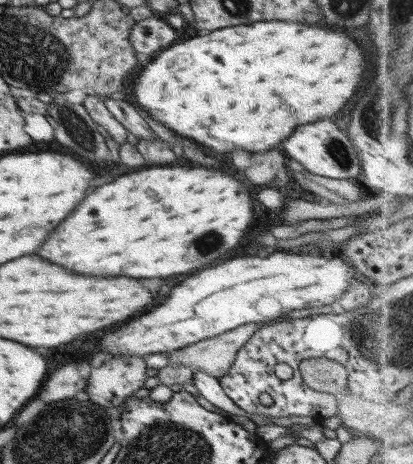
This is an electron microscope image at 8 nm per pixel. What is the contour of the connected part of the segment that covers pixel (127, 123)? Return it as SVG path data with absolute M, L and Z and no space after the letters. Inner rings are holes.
M107 98L104 101L104 104L107 106L107 109L112 113L113 117L137 137L137 139L153 139L153 133L147 125L145 119L141 119L139 114L139 109L128 99L125 100L114 100L112 98Z

